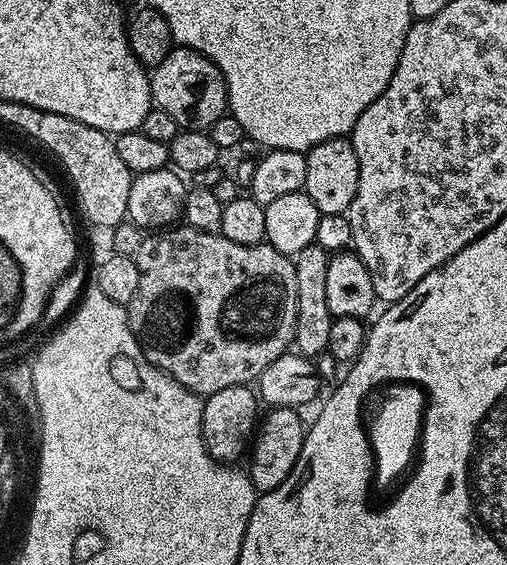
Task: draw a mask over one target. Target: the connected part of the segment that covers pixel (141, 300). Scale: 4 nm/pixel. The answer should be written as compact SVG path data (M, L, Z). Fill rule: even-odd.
M176 225L171 229L160 229L143 236L135 253L138 265L138 293L126 305L128 324L139 341L142 353L160 371L166 372L194 394L207 397L218 393L218 389L230 389L230 385L248 385L259 380L262 369L293 346L296 338L296 264L289 256L278 253L266 241L254 245L237 245L224 235L210 231L199 231L187 225Z

